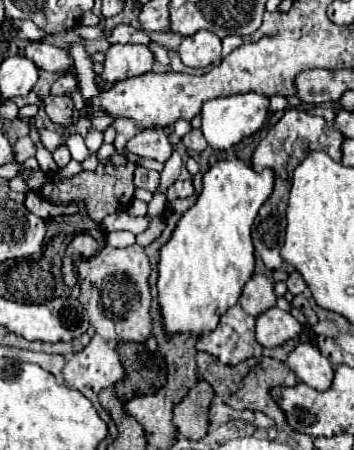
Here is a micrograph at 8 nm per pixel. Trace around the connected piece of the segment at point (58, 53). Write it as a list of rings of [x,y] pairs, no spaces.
[[[32,41],[26,45],[26,57],[32,59],[36,63],[38,69],[46,69],[46,71],[66,71],[72,63],[70,55],[64,49],[58,49],[50,43],[44,41]]]

